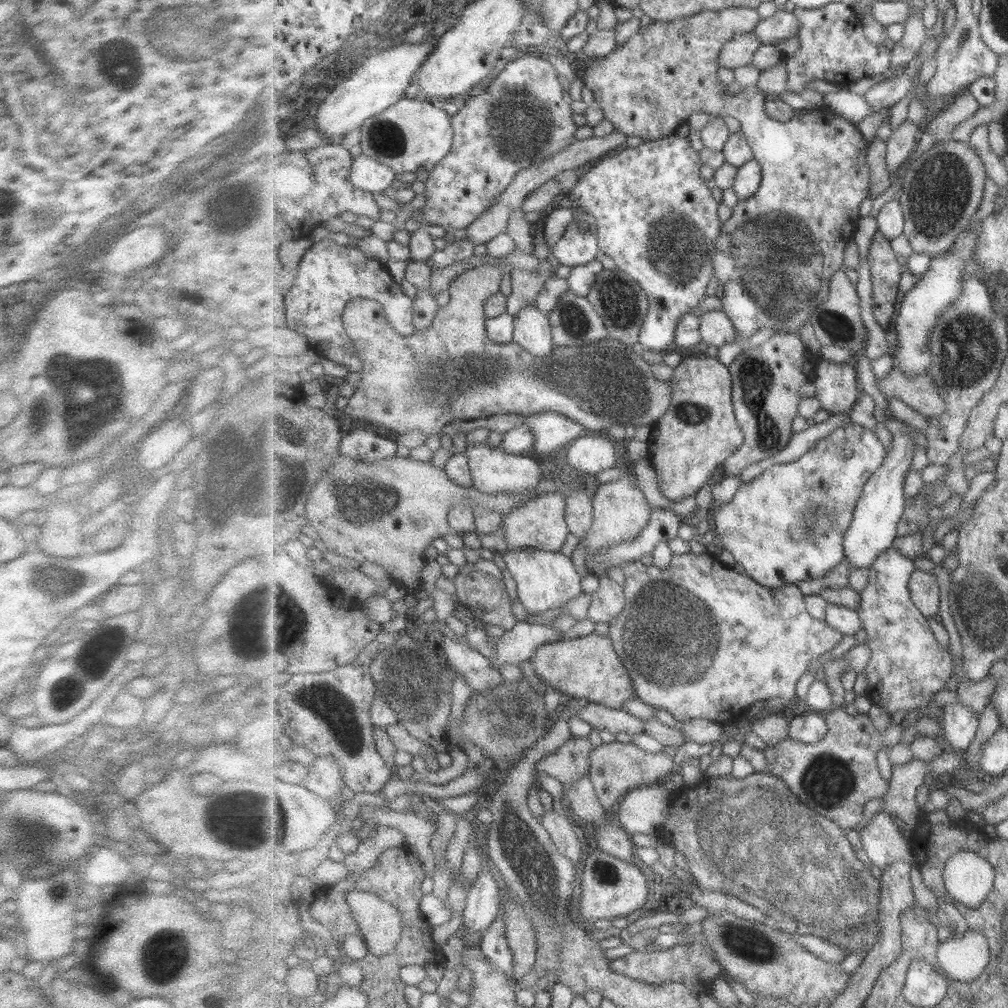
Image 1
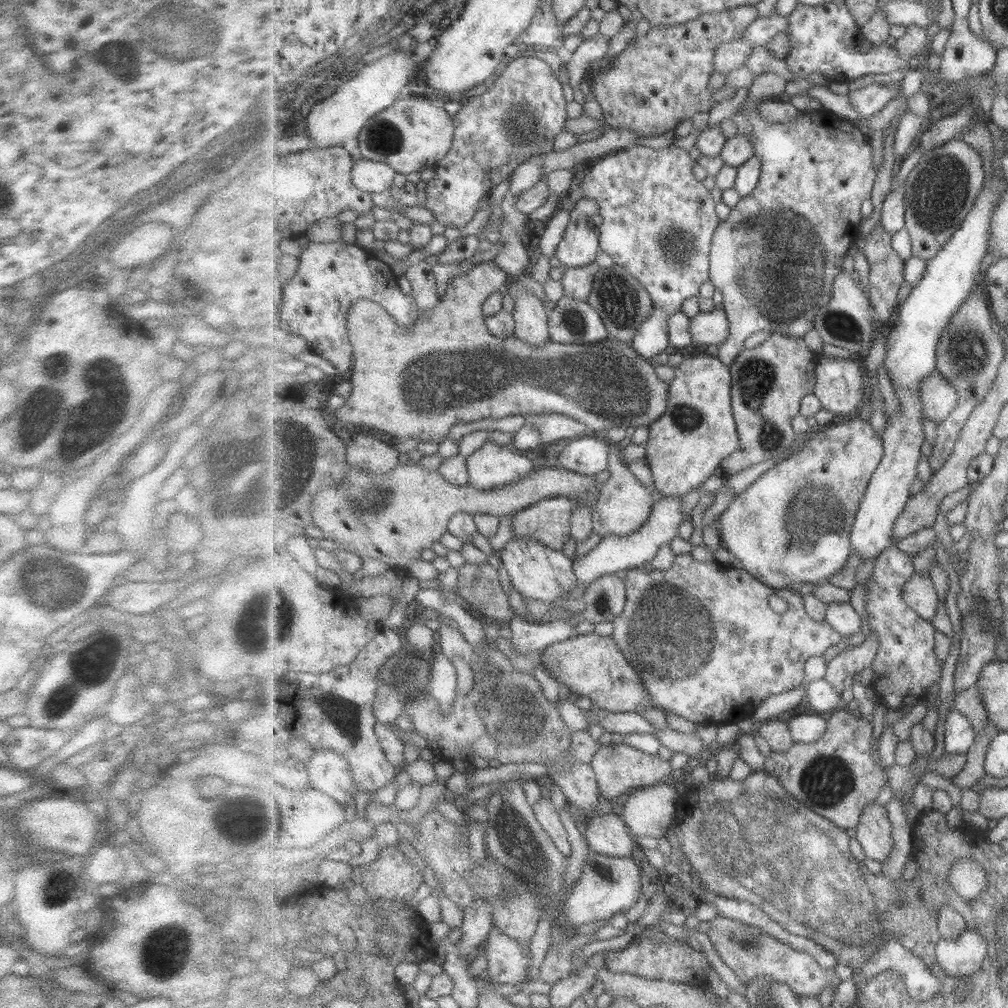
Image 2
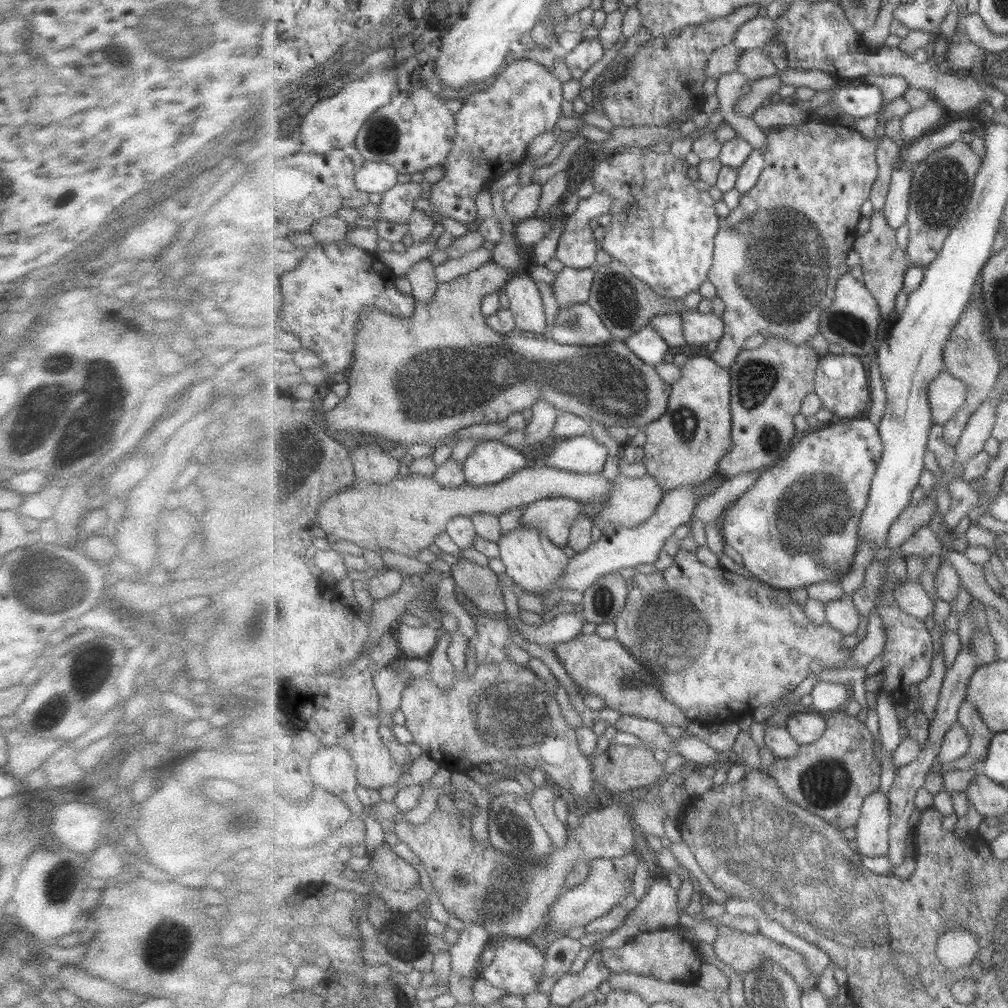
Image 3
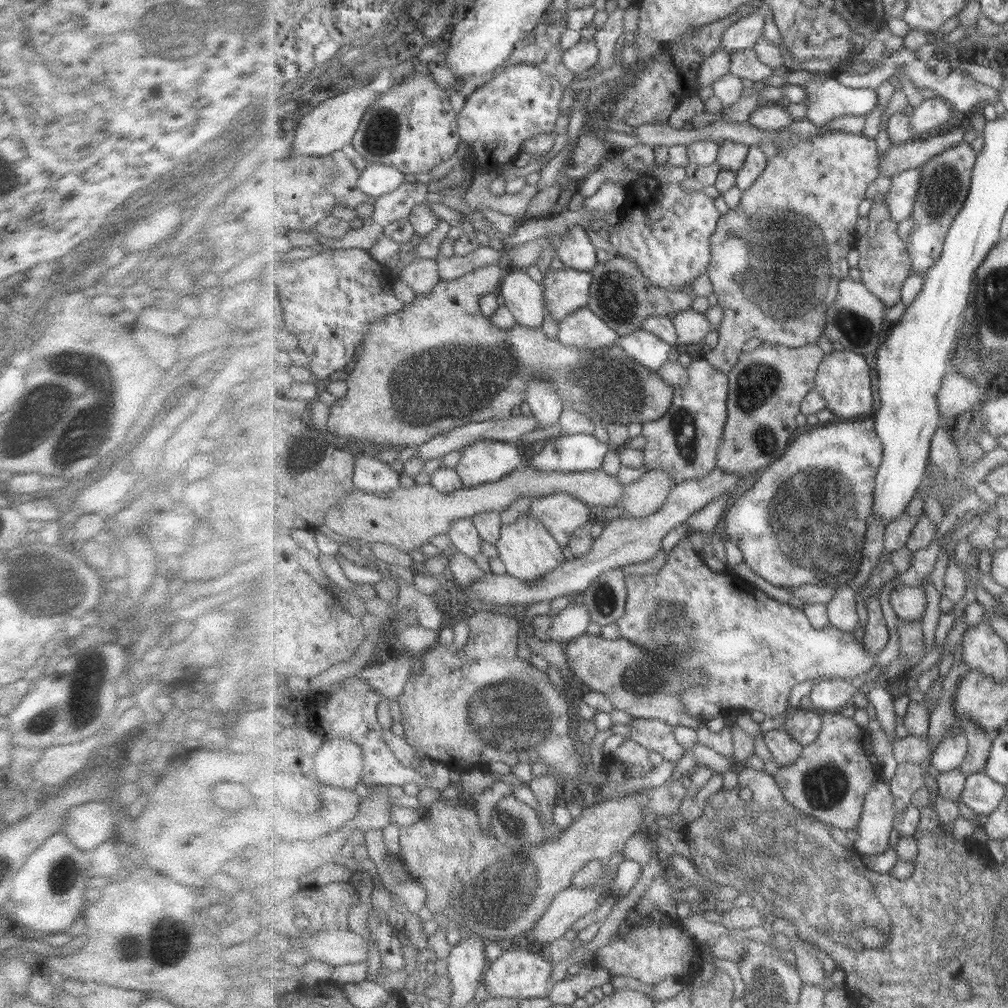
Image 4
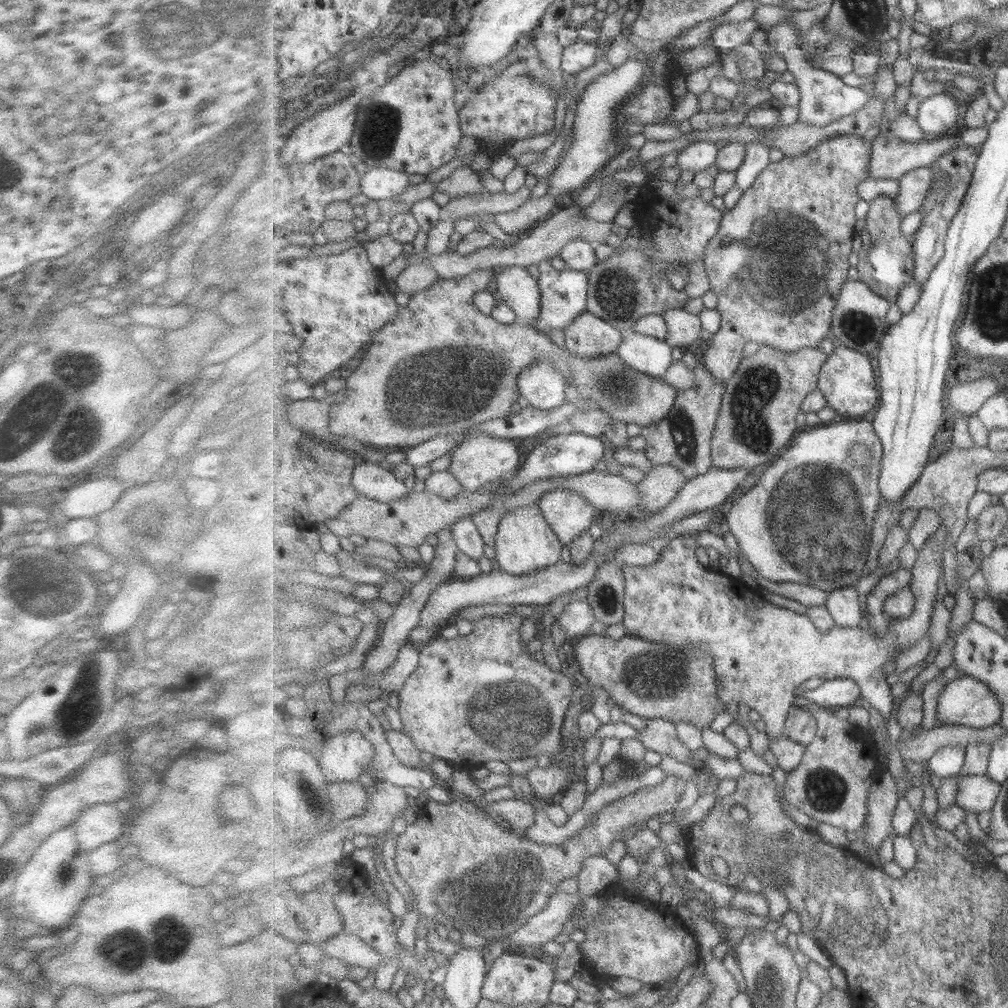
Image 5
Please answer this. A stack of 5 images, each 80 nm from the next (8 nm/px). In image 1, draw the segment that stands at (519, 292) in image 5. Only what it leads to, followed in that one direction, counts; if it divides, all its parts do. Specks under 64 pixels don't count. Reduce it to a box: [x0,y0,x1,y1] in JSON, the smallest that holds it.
[513,302,557,359]

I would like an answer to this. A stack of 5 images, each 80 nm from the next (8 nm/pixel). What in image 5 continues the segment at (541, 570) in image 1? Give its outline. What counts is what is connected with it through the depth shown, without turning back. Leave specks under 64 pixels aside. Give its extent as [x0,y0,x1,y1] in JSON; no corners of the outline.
[494,501,564,576]

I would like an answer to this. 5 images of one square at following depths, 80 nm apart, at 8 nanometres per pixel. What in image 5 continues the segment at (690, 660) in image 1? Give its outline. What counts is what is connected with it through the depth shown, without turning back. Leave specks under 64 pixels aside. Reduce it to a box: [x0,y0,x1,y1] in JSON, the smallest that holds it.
[622,524,948,740]

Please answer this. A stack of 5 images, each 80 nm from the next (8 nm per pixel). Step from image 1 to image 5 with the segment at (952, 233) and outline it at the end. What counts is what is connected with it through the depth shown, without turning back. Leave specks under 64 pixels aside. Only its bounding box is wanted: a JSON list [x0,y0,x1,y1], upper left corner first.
[912,146,980,286]

